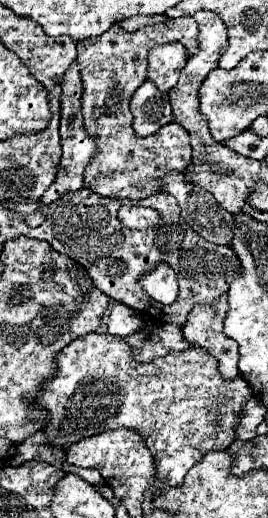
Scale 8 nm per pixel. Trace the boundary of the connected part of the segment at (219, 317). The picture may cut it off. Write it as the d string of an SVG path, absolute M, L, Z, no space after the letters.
M227 293L220 296L212 305L194 305L188 313L184 325L186 341L200 345L218 359L218 369L224 379L234 379L238 371L238 347L236 341L224 337L222 327L228 312Z

